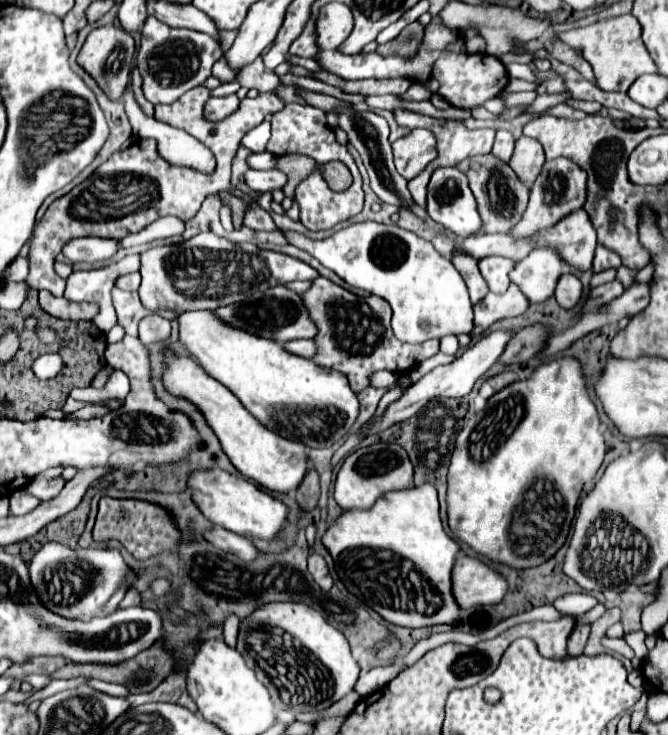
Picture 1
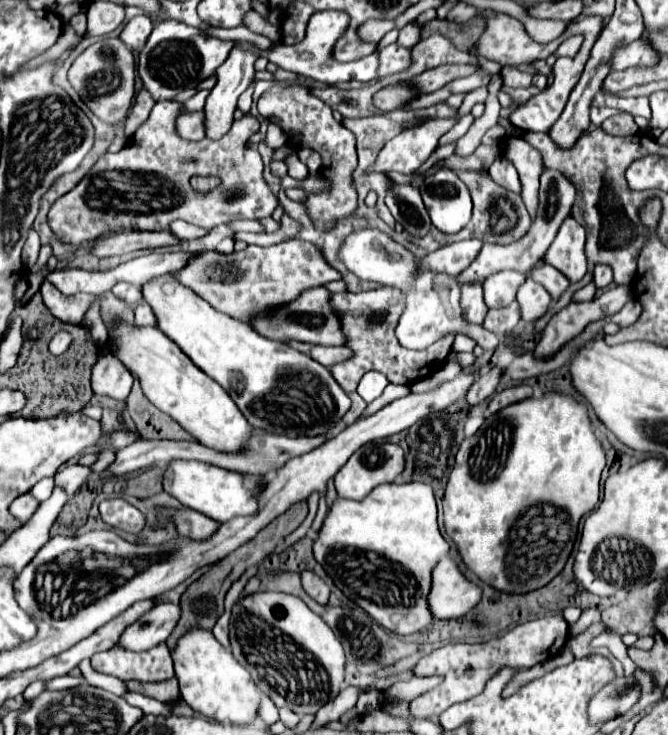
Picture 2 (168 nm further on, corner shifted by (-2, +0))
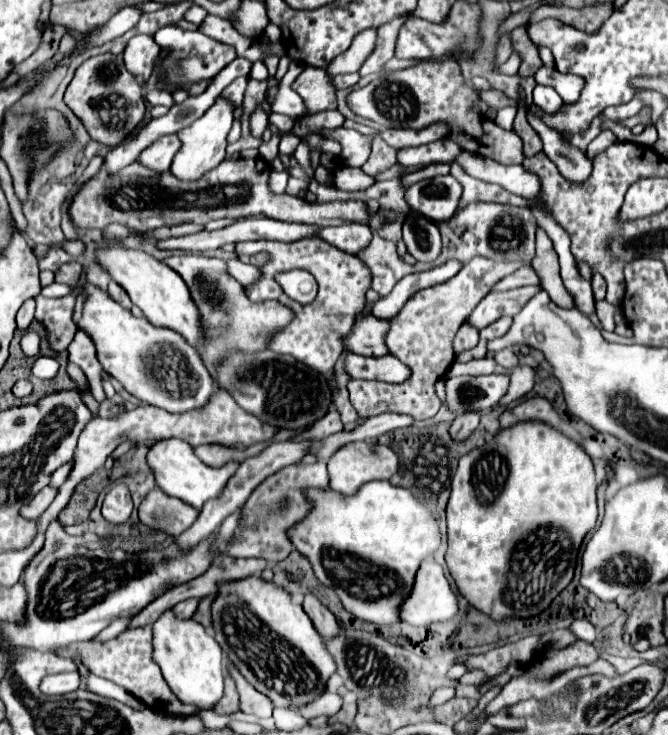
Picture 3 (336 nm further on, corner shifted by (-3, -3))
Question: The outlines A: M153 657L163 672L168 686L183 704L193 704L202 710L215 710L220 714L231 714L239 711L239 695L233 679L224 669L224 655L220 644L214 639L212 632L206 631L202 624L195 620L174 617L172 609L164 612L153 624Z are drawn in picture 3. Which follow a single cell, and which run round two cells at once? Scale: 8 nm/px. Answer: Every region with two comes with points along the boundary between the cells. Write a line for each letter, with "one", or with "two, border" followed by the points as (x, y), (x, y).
A: two, border (227, 675), (224, 678), (223, 695), (214, 709)

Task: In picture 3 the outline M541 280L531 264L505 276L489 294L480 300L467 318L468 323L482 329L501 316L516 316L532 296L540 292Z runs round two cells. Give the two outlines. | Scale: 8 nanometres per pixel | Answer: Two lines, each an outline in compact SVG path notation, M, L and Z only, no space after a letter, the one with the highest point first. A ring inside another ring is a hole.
M531 264L521 266L517 272L505 276L501 283L493 288L493 291L510 290L524 286L541 287L541 280Z
M524 286L503 291L491 291L480 300L467 318L468 323L482 329L501 316L516 316L541 287Z

